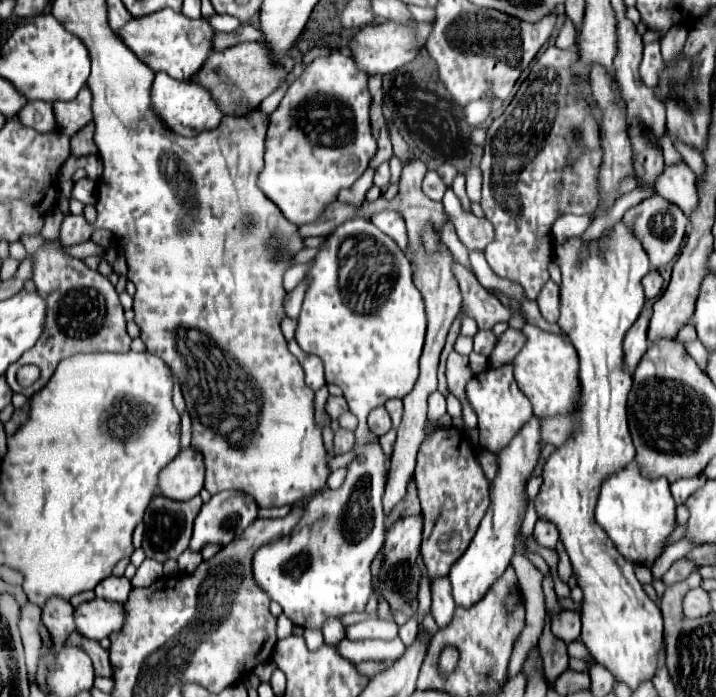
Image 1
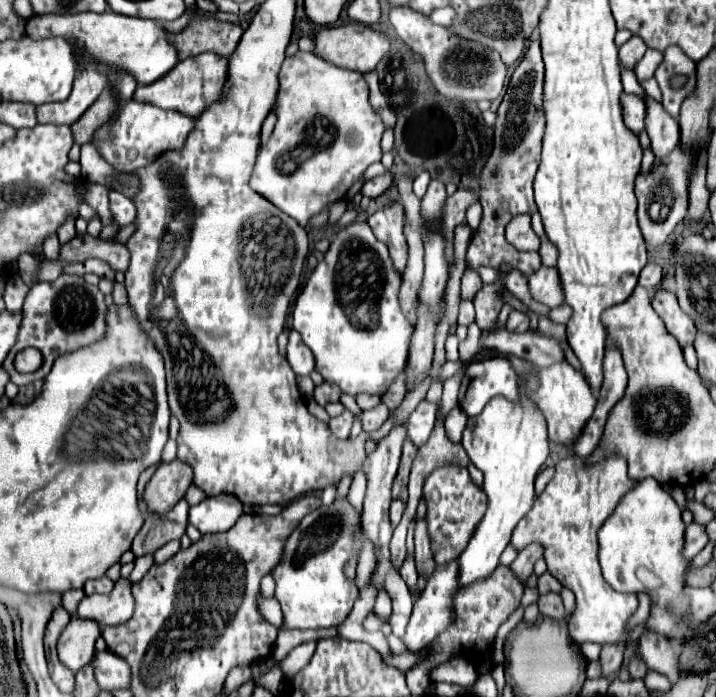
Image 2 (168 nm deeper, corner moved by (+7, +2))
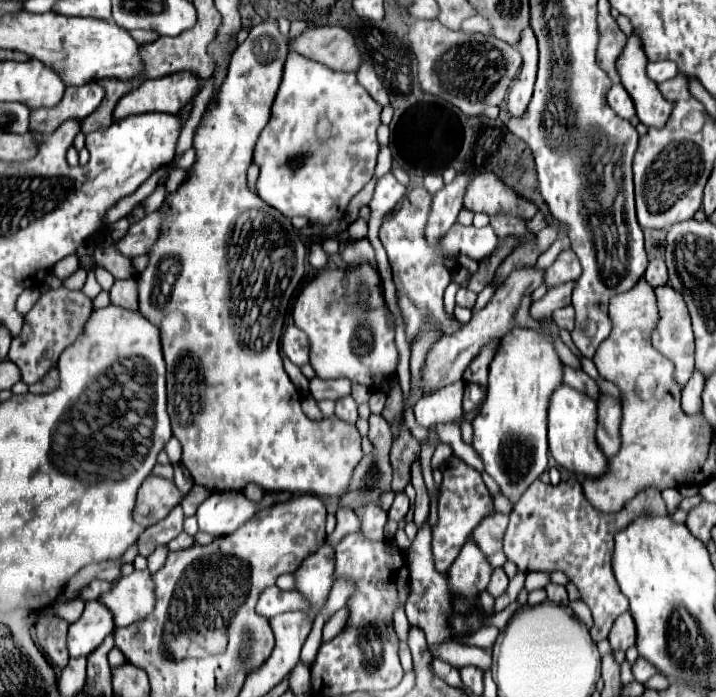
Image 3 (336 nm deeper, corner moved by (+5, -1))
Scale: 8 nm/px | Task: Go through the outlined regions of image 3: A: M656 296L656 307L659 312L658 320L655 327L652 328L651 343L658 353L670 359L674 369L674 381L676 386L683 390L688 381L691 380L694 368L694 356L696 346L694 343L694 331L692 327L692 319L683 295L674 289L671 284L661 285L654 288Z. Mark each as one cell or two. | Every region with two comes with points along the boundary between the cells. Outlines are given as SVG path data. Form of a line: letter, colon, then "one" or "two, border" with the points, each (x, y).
A: one

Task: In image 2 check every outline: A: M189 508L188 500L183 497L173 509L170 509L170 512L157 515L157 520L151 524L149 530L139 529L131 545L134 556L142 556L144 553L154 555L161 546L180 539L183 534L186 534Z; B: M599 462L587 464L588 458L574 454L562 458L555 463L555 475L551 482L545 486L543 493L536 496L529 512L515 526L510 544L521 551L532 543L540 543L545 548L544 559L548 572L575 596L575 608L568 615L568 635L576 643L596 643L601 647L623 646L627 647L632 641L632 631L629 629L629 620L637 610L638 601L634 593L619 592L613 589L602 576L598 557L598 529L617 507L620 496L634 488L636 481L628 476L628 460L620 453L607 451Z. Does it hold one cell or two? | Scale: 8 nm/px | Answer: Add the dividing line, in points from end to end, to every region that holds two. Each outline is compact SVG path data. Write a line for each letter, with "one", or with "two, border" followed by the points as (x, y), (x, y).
A: one
B: one

